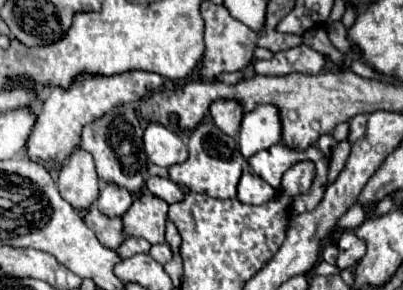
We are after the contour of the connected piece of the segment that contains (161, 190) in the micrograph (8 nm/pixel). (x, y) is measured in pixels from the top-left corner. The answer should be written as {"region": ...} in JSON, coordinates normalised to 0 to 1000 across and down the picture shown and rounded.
{"region":[[[367,610],[362,624],[362,645],[377,672],[387,672],[392,686],[412,693],[412,700],[447,700],[447,686],[457,686],[457,666],[452,652],[422,624],[422,617],[402,617],[402,610]]]}

